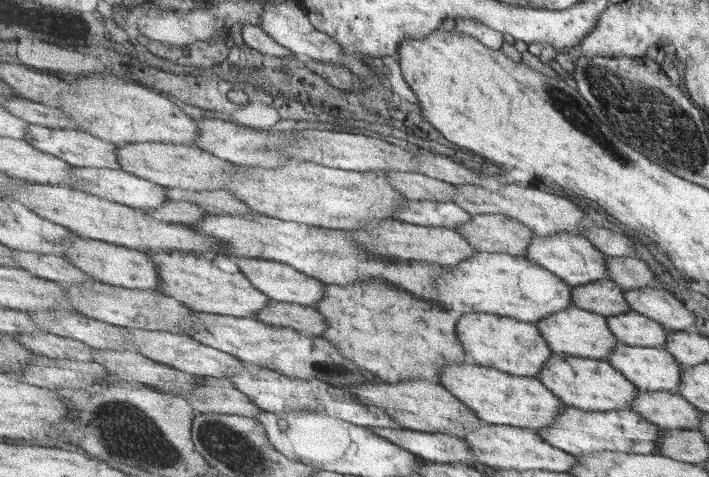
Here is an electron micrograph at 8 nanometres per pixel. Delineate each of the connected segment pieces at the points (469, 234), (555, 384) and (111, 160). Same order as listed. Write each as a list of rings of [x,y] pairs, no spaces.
[[[475,214],[472,220],[457,229],[476,250],[491,253],[507,253],[513,256],[525,257],[530,250],[536,234],[531,227],[522,224],[517,219],[499,214]]]
[[[554,353],[546,362],[546,366],[539,373],[539,382],[545,384],[553,394],[561,397],[566,406],[585,411],[608,412],[615,410],[631,409],[633,401],[637,398],[638,388],[625,378],[607,360],[581,358],[570,354]]]
[[[30,123],[30,134],[23,138],[39,150],[66,160],[70,165],[79,167],[97,167],[119,170],[122,168],[119,146],[111,141],[99,138],[85,130],[71,128],[49,128]]]

